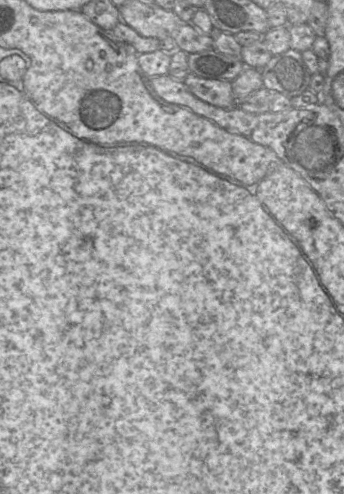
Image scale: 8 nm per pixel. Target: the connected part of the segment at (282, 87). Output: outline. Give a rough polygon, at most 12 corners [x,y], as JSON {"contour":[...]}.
{"contour":[[302,53],[273,55],[262,68],[263,87],[285,96],[309,89]]}

